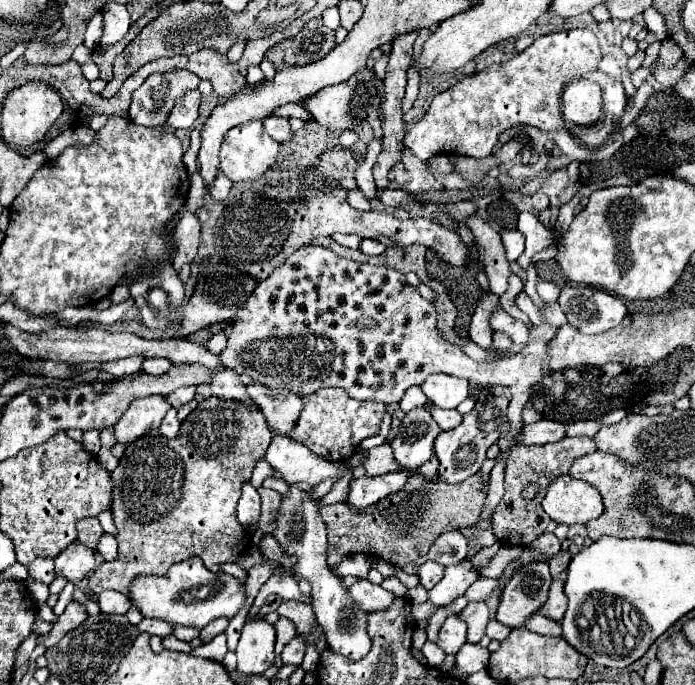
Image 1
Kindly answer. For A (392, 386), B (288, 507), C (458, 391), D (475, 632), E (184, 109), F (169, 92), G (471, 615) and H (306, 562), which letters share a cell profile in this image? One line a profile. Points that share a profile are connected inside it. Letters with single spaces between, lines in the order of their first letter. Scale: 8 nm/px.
A
B H
C
D G
E
F

